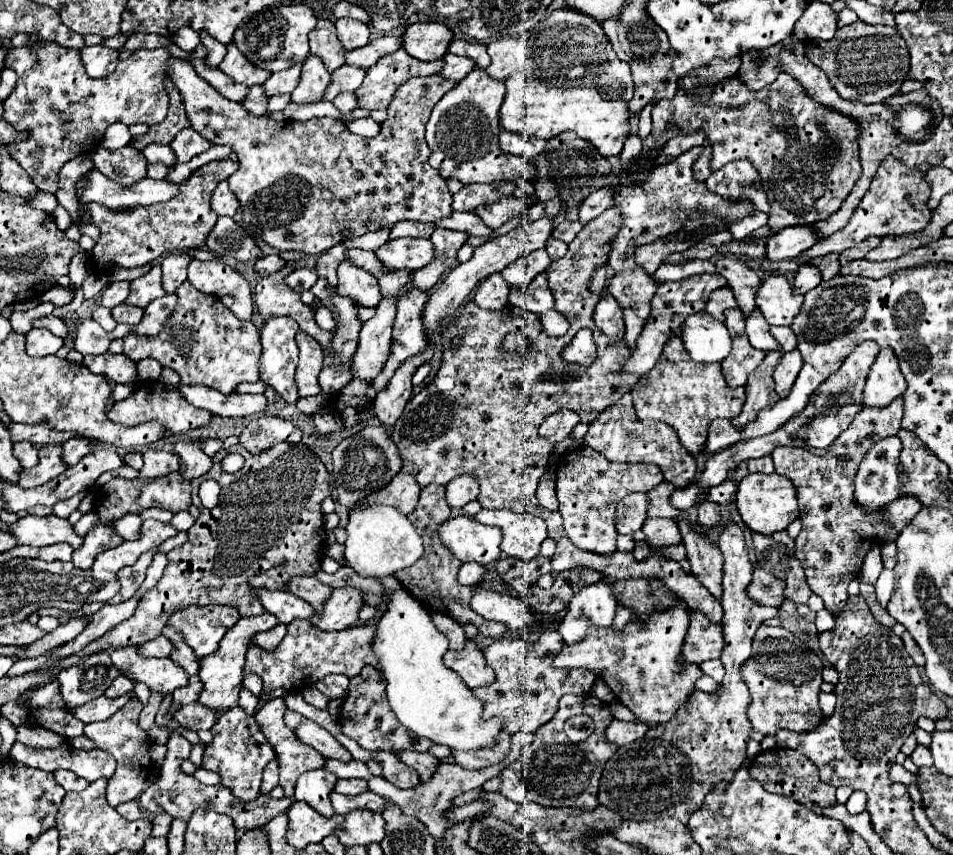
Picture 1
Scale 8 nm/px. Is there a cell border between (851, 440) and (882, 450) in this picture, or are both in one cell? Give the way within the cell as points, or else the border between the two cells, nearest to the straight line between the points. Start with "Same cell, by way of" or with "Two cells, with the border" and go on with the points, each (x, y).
Two cells, with the border (897, 434), (877, 441), (873, 448), (869, 449), (863, 462), (859, 465), (857, 476), (854, 478), (854, 499)

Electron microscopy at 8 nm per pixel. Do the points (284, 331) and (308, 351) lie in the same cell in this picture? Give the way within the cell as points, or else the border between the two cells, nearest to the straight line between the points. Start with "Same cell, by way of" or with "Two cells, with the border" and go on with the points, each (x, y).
Two cells, with the border (300, 331), (295, 337), (299, 352), (297, 368), (294, 374), (297, 393), (300, 398)

